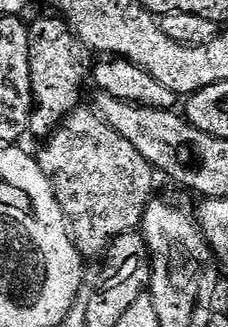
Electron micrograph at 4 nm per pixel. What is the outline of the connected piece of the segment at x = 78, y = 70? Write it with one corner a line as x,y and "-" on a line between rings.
64,17
55,18
31,20
28,29
34,98
30,131
31,134
36,134
40,141
47,140
67,115
81,106
80,90
84,87
84,74
87,71
89,74
90,71
90,63
88,67
87,61
84,60
86,48
71,22

